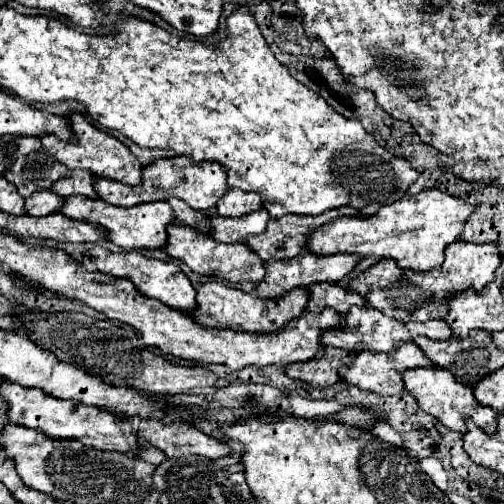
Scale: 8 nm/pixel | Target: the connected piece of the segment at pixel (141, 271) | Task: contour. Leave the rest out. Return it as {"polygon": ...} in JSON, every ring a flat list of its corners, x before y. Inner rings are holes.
{"polygon":[[95,245,81,255,81,263,87,271,101,271,101,273,109,273,109,275,117,275,117,277,133,281,133,285,137,287,137,291,141,295,159,299,159,301,167,303,169,307,175,307,175,309,181,309,181,311,187,311,187,313,195,309,195,289,189,283,189,279,179,271,179,265,175,265,171,261,167,261,167,263,157,261,157,259,147,257,139,251,113,253,109,249,103,249,101,245],[177,281,183,281,183,285,177,283],[177,285,179,285,179,289,177,289]]}

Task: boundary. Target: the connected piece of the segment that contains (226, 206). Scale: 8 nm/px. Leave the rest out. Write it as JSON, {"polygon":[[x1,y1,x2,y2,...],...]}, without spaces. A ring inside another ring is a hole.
{"polygon":[[227,189,227,193,217,203,217,213,221,217,241,217,253,211,259,211,261,197,257,193,245,193,239,189]]}

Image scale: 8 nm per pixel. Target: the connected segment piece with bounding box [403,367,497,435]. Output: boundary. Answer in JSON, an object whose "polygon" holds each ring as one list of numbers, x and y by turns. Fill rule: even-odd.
{"polygon":[[439,367,407,369,403,373,403,383,405,383,405,389,415,397,419,407,425,413,433,415,437,421,441,421,445,427,449,427,453,431,459,431,459,433,465,433,465,429,467,429,465,421,473,419,483,431,489,431,489,435,495,433,497,413,491,407,485,407,485,405,477,403,477,399,473,395,473,389,469,385,463,385,463,383,455,381,455,377,449,371,443,371]]}

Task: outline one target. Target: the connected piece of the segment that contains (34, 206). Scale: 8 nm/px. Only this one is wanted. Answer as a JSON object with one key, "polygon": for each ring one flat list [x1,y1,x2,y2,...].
{"polygon":[[39,191,35,195,25,197,25,211,27,215,35,215,35,217,43,217,43,215,51,215,55,211,59,211,63,199,59,195,55,195,53,191]]}

